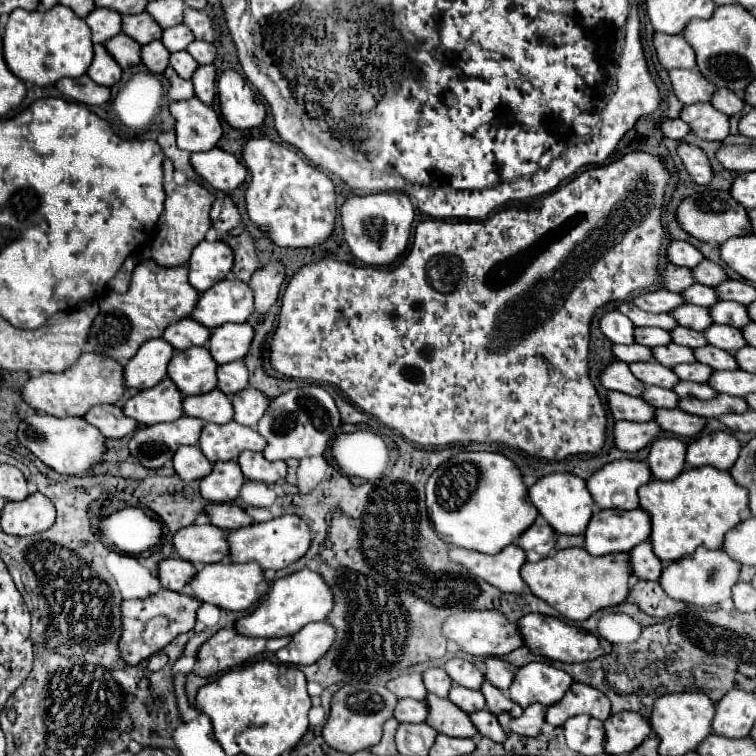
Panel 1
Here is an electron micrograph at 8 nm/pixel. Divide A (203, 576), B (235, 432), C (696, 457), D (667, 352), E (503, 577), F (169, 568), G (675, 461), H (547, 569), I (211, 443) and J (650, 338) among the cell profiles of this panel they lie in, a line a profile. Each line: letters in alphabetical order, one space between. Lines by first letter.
A
B I
C
D
E
F
G
H
J

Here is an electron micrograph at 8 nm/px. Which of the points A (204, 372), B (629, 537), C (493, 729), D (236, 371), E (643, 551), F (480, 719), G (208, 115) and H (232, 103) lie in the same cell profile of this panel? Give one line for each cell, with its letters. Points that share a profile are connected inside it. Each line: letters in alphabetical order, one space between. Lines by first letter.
A
B
C F
D
E
G
H

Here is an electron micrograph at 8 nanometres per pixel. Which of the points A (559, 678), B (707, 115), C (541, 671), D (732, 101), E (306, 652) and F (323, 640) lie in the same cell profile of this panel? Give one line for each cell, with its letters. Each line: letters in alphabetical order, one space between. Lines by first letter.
A C
B
D
E F

